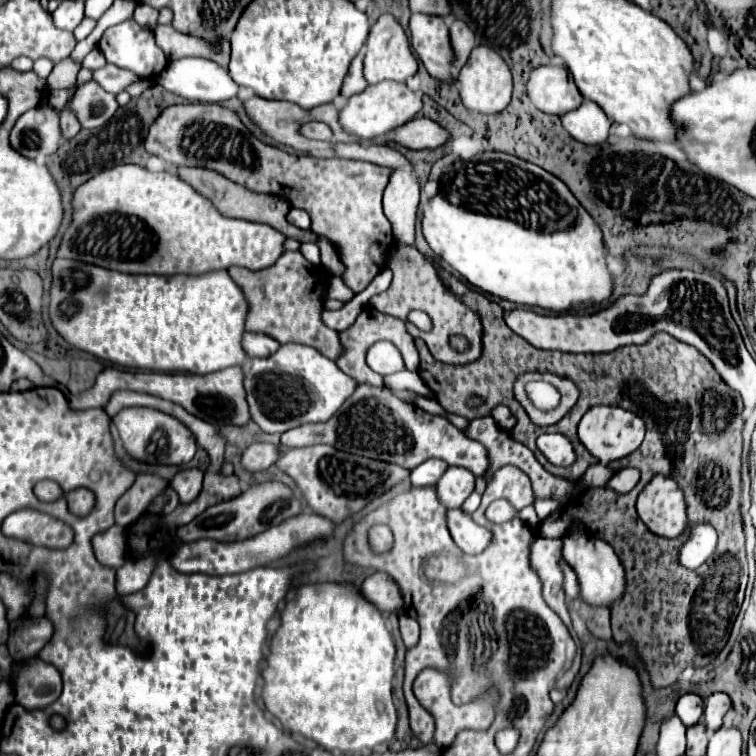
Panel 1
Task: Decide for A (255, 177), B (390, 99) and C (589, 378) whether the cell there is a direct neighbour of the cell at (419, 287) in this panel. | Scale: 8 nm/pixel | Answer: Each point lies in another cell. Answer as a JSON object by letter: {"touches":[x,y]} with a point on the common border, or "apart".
{"A":{"touches":[388,254]},"B":"apart","C":{"touches":[472,310]}}

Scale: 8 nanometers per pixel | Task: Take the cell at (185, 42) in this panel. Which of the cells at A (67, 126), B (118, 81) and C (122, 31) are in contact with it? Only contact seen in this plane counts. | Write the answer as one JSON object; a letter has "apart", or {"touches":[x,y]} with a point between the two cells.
{"A":"apart","B":"apart","C":{"touches":[159,46]}}

